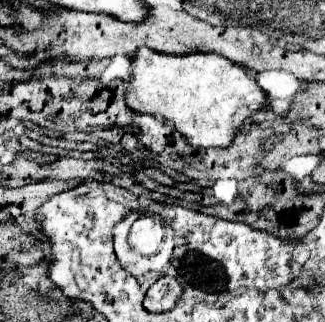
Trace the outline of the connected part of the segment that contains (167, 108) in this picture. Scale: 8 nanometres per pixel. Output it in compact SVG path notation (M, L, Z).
M139 48L135 58L131 58L131 78L123 82L125 88L125 102L131 110L141 114L159 114L165 120L171 120L175 128L187 138L187 142L195 148L213 148L213 146L229 146L235 132L251 118L253 112L259 112L265 106L265 92L257 86L255 78L233 64L231 60L215 54L215 52L201 52L195 54L159 54L151 48Z

